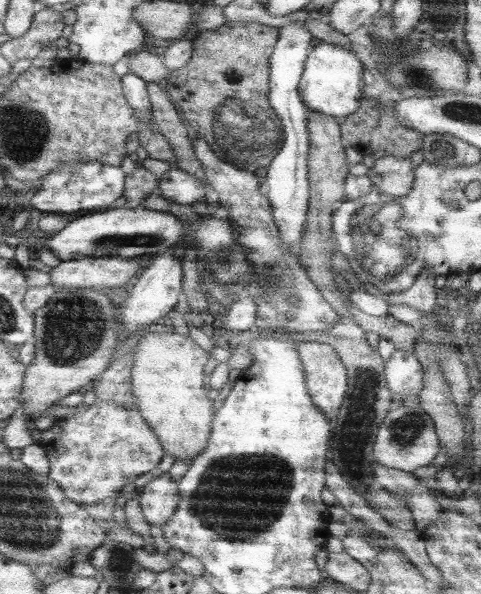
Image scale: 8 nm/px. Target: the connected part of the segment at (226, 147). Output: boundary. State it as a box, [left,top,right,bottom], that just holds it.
[159,21,283,173]

